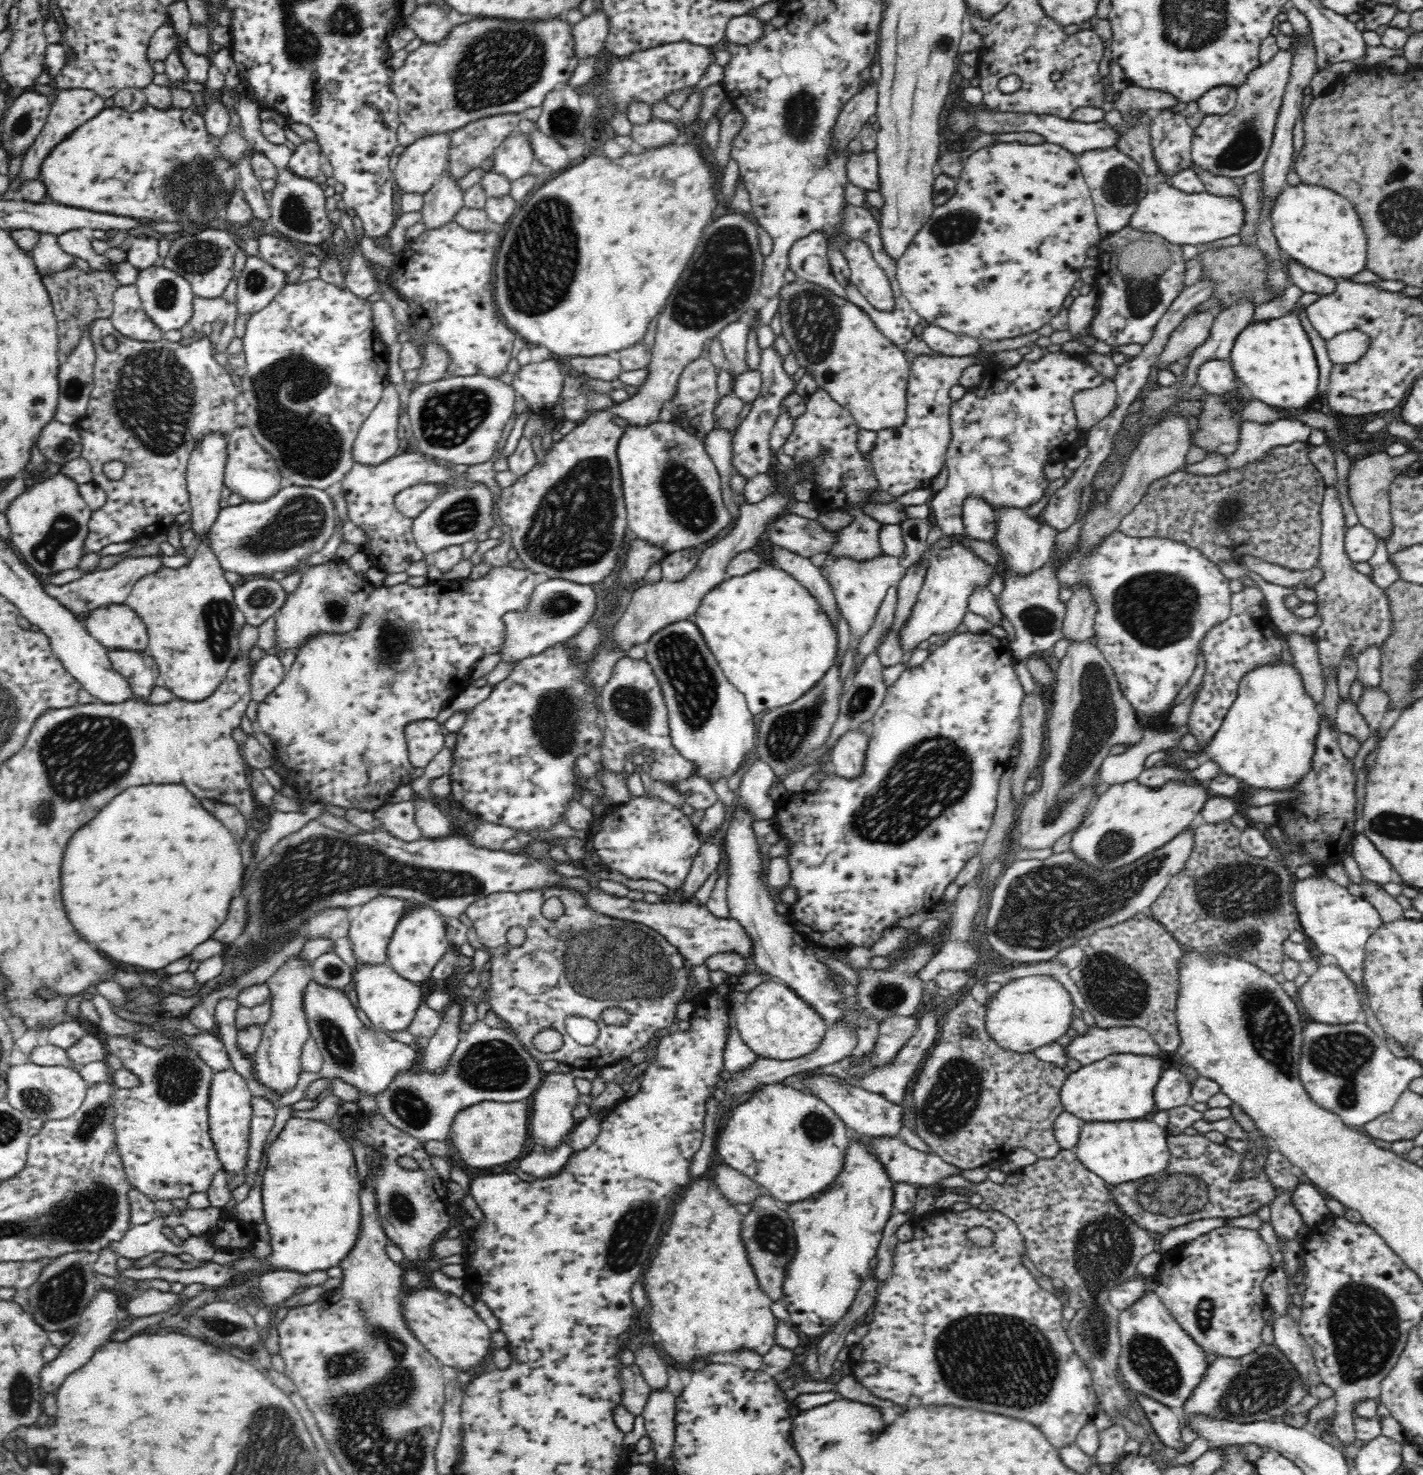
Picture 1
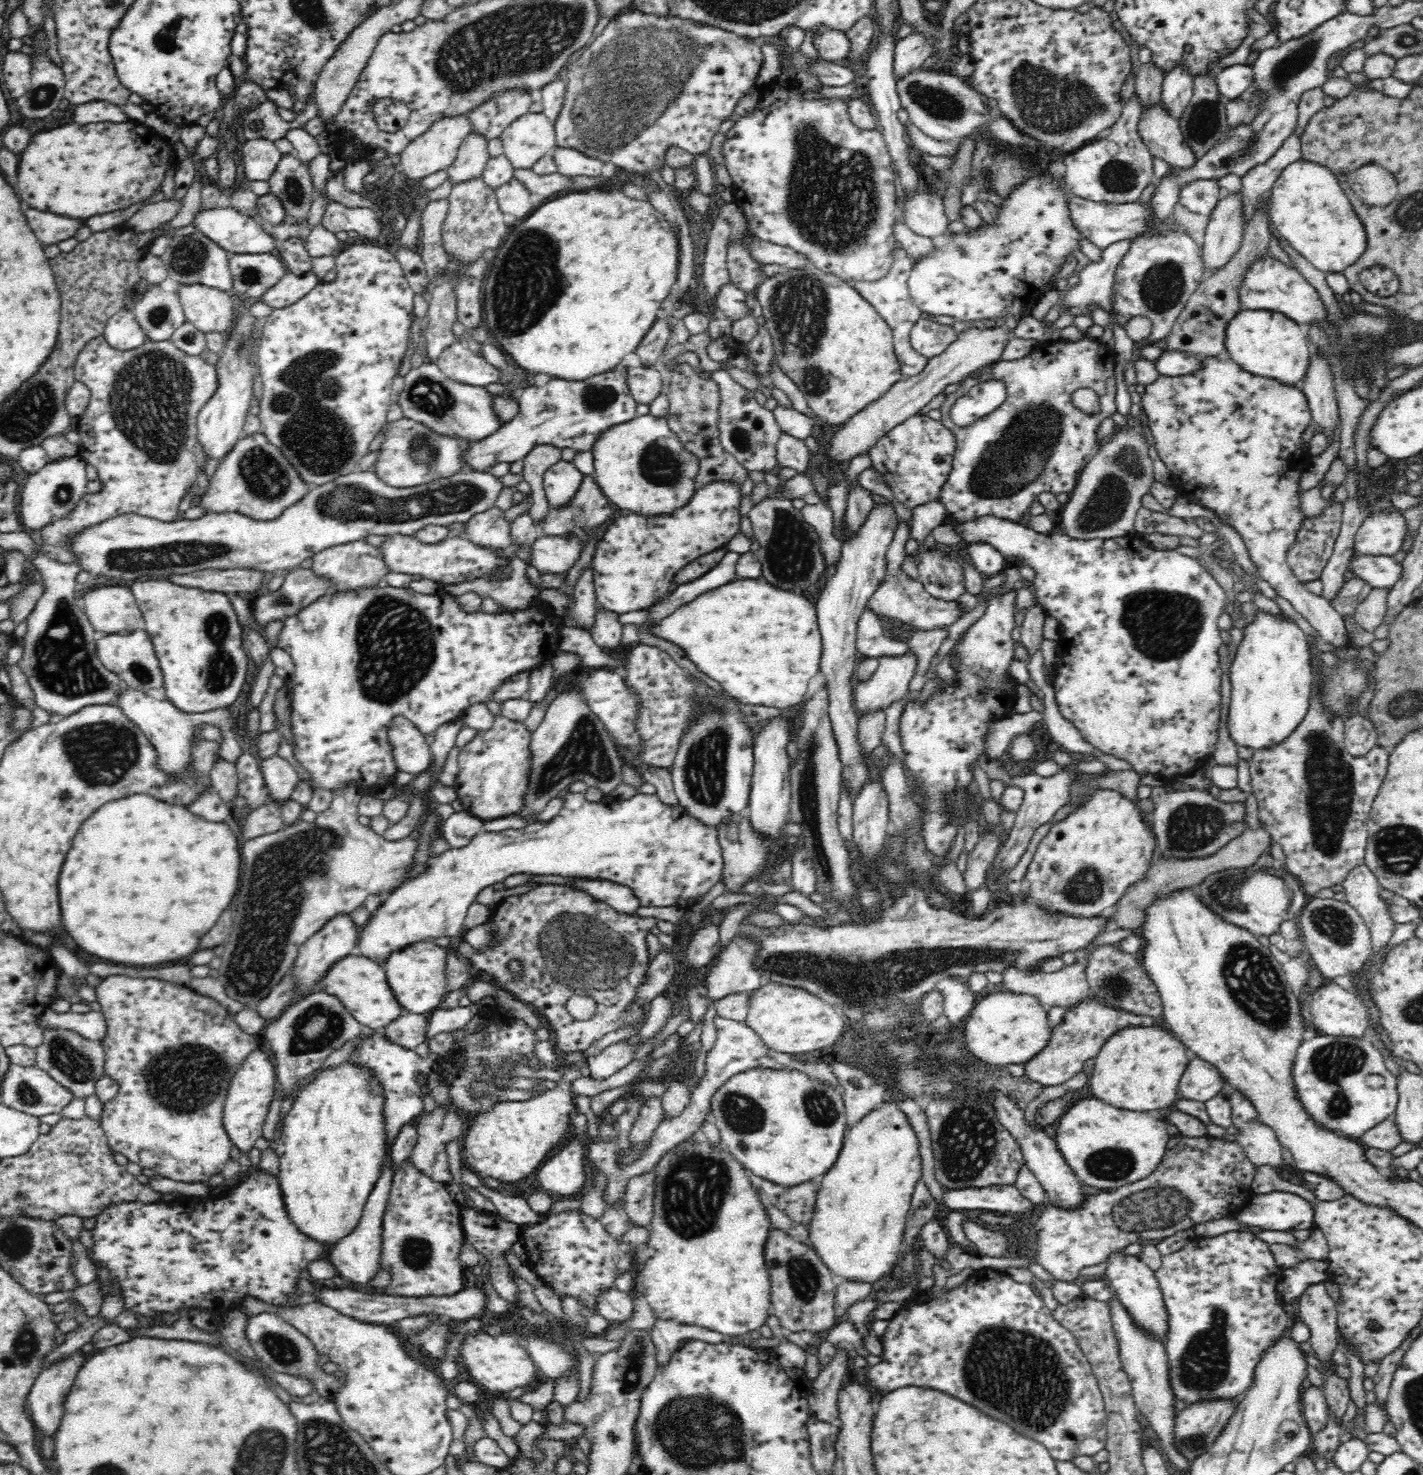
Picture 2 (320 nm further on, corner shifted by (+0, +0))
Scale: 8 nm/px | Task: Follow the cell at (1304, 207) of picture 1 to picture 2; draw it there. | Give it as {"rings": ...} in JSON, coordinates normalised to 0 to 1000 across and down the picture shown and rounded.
{"rings":[[[914,108],[908,109],[897,119],[892,132],[892,146],[897,157],[930,185],[943,185],[961,169],[960,155],[934,114]]]}

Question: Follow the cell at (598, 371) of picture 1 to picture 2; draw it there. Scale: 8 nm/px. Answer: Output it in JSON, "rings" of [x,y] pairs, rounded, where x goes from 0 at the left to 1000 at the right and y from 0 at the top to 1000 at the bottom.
{"rings":[[[436,246],[431,249],[431,252],[439,250],[439,261],[441,262],[443,268],[448,274],[457,274],[465,264],[464,252],[460,249],[438,248]]]}

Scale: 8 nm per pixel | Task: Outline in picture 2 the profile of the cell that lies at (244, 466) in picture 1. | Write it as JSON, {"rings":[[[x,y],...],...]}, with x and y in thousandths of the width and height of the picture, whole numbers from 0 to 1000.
{"rings":[[[179,293],[170,296],[155,313],[147,324],[146,332],[142,335],[140,343],[145,347],[166,346],[180,352],[192,352],[197,350],[200,344],[208,342],[215,334],[216,328],[197,304],[190,301],[184,293]]]}

